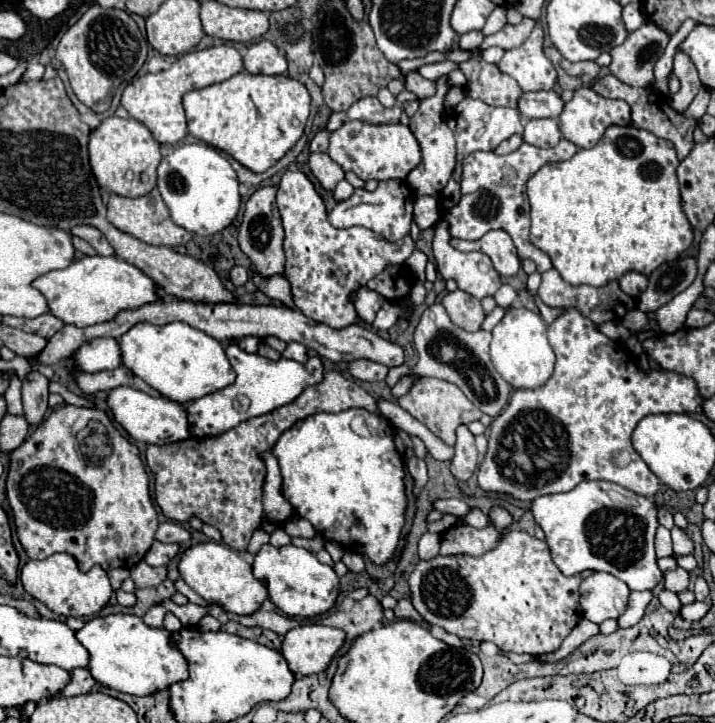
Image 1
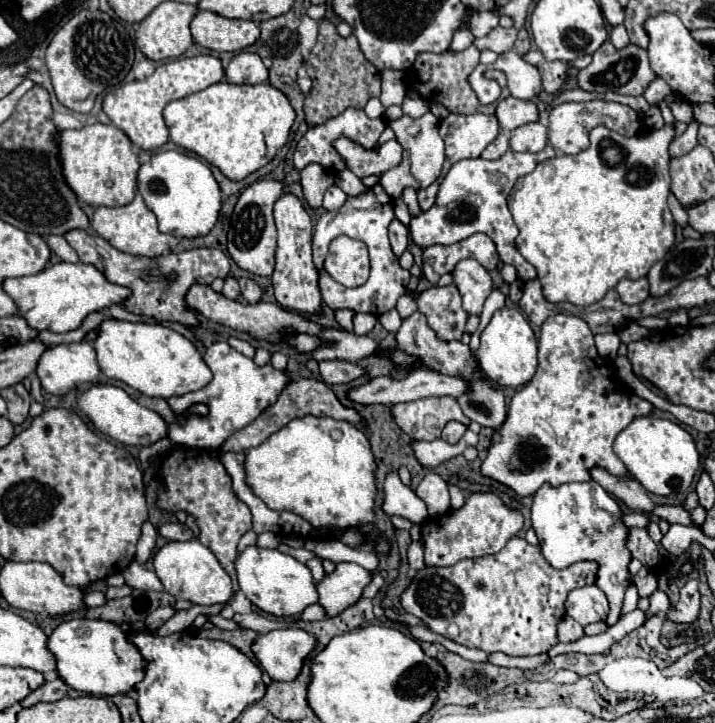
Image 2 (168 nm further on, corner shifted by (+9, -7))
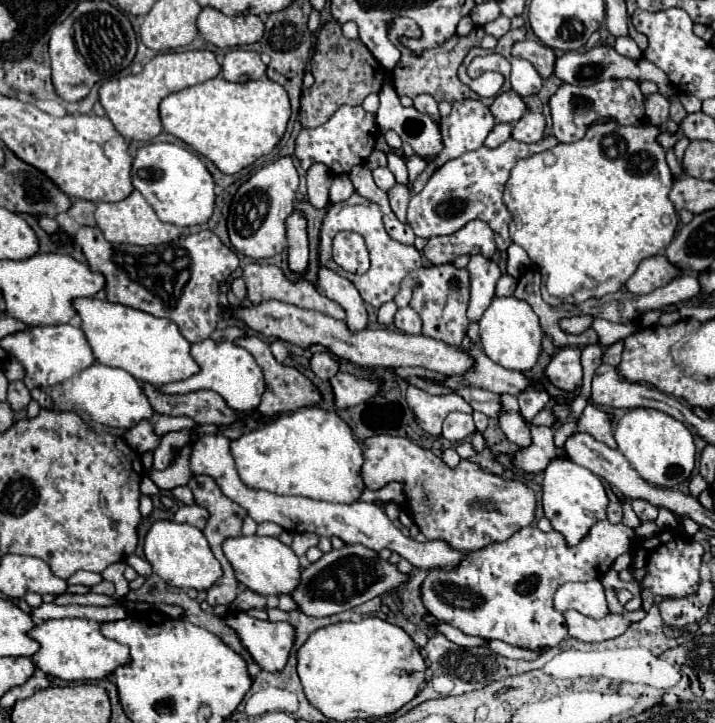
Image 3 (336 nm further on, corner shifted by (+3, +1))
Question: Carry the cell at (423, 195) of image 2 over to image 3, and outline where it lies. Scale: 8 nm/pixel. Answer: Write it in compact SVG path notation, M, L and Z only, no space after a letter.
M459 100L459 102L455 102L455 104L453 104L453 110L451 110L451 120L449 120L449 116L443 116L443 118L441 118L441 134L443 134L443 144L445 144L443 154L439 154L439 158L435 158L435 162L427 164L427 168L415 178L415 182L413 182L413 192L419 194L419 192L425 188L427 180L429 180L445 162L453 160L453 158L459 158L459 156L465 154L467 150L477 150L477 148L481 148L483 142L485 142L485 138L487 138L487 134L493 130L493 126L495 126L495 116L491 114L489 106L485 106L481 100Z

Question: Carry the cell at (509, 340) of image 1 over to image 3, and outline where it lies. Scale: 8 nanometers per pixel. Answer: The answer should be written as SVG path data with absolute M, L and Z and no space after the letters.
M515 296L493 298L491 306L483 312L483 316L479 320L479 328L481 328L479 342L483 346L483 352L493 362L497 362L499 366L503 366L507 370L517 370L517 372L525 372L535 366L539 352L541 352L543 330L539 326L537 314L531 310L531 306L527 302L523 302Z

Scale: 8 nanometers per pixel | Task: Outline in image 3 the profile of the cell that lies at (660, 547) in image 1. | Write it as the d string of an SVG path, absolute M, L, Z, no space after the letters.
M623 500L623 520L621 520L625 526L629 526L629 528L639 528L641 526L641 520L639 520L639 516L633 512L633 508L631 508L631 504L627 502L627 500Z

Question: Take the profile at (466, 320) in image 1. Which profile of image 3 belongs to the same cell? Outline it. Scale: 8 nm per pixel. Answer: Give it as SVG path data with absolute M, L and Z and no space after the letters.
M453 264L427 266L409 274L415 282L411 308L415 308L423 320L423 336L431 336L449 346L461 346L461 340L467 334L467 302L469 302L469 272L457 270Z

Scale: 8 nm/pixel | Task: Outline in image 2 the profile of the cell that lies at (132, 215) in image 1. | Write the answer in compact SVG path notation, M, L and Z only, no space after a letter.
M137 194L135 200L127 206L119 206L119 208L107 208L107 206L99 206L95 208L93 220L91 220L93 230L105 238L113 248L125 252L125 254L135 254L135 256L161 256L169 250L173 250L177 246L177 238L173 234L163 234L157 228L157 218L155 214L145 206L143 198Z

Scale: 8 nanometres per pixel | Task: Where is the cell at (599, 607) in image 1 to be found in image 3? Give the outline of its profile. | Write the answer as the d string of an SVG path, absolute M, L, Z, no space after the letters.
M599 580L563 584L555 594L555 608L561 612L577 610L589 618L603 618L609 614L605 588Z

